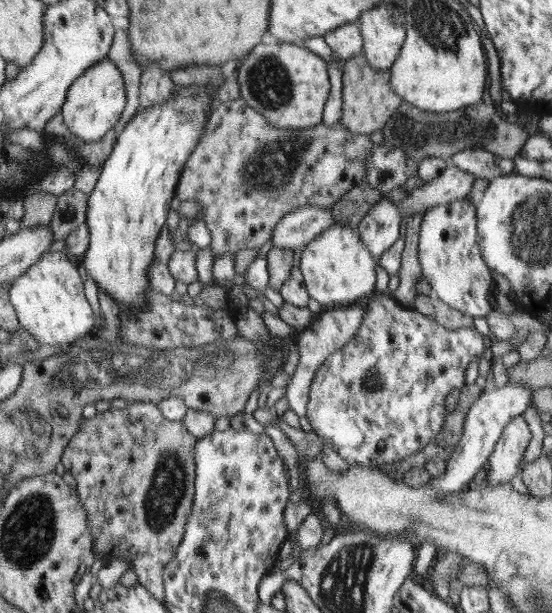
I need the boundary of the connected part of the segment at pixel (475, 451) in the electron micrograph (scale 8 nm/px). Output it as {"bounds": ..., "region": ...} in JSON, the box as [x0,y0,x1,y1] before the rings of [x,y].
{"bounds":[429,378,534,494],"region":[[[490,378],[490,384],[485,387],[480,396],[478,396],[476,401],[470,406],[470,410],[464,421],[462,437],[460,438],[454,453],[452,453],[450,459],[447,461],[446,471],[442,476],[431,478],[429,481],[430,486],[436,488],[436,490],[440,490],[442,494],[450,494],[452,492],[459,492],[460,490],[466,489],[467,483],[473,479],[474,475],[476,475],[480,469],[487,466],[488,457],[490,457],[490,454],[494,451],[494,446],[500,439],[506,424],[508,424],[514,417],[523,416],[528,405],[532,403],[533,397],[534,389],[524,382],[522,385],[520,385],[520,383],[507,383],[502,387],[498,387],[491,385]]]}

